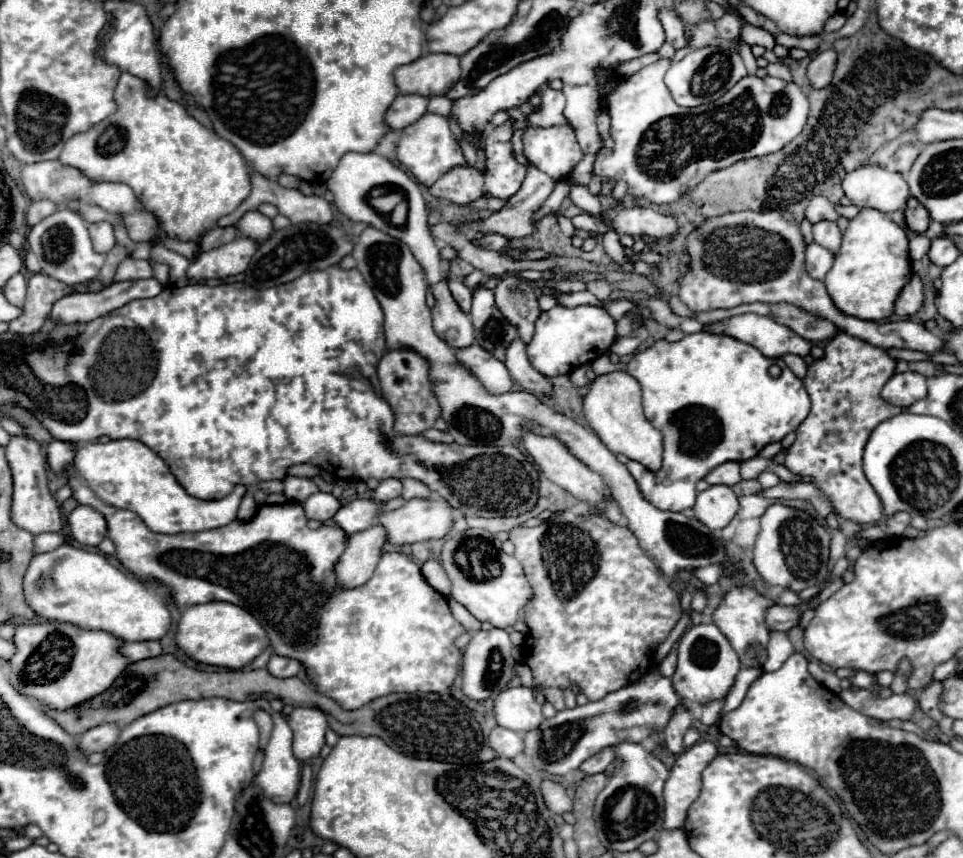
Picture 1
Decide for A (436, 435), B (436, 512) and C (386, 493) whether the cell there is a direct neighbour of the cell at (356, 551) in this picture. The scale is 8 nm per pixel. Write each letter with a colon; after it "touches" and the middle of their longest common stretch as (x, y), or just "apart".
A: apart
B: touches (383, 532)
C: apart

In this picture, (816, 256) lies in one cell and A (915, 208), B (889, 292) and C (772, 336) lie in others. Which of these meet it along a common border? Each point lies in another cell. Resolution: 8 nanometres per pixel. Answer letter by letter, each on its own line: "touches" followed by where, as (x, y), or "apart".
A: apart
B: touches (830, 268)
C: apart

